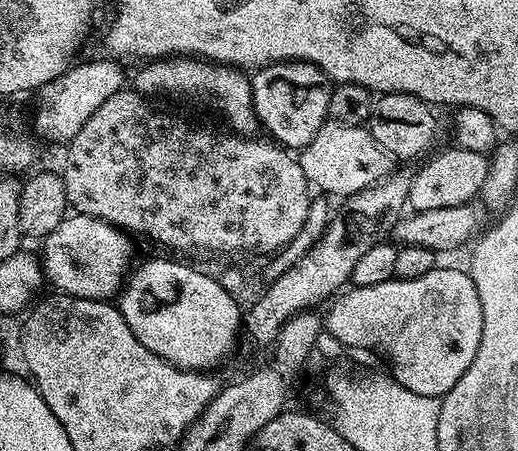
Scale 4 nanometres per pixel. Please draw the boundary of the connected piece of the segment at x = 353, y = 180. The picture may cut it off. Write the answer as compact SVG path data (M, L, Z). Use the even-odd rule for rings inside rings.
M333 121L323 123L314 140L307 147L301 148L300 162L311 188L318 190L319 187L337 197L355 195L360 193L360 189L381 183L396 167L392 156L365 126L353 127Z

